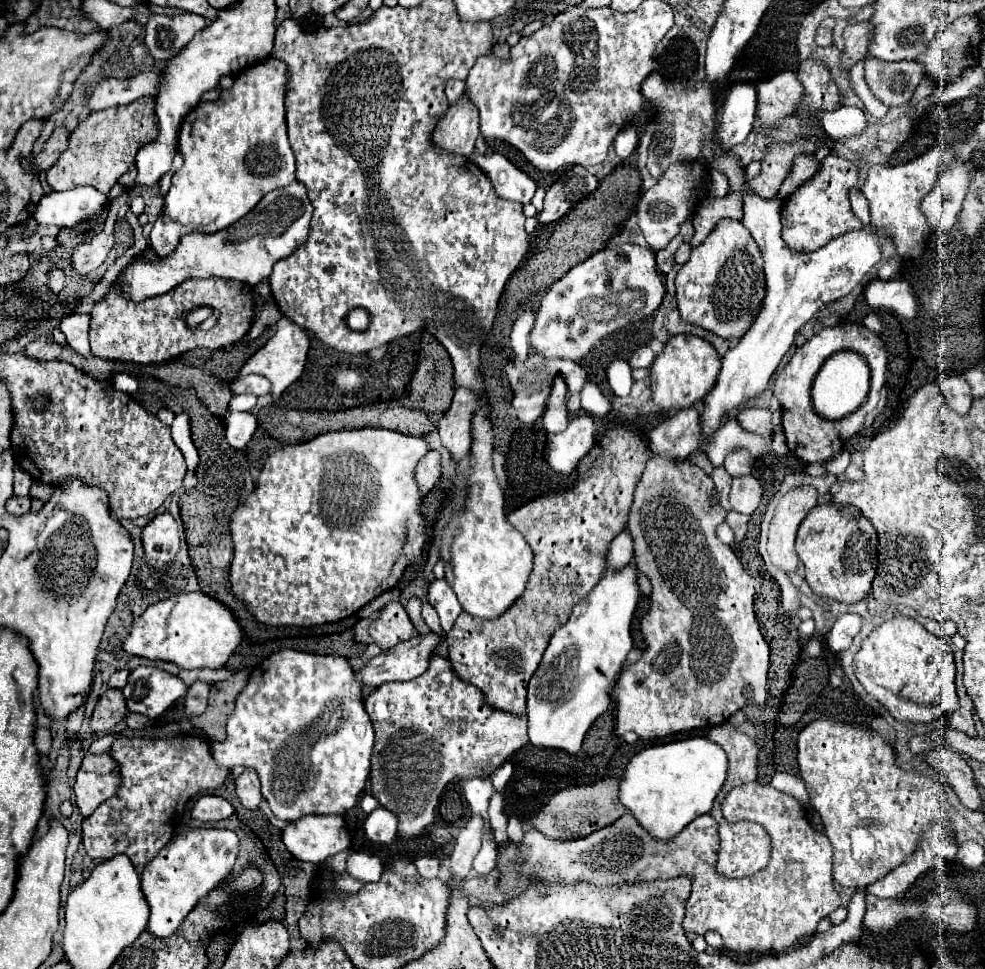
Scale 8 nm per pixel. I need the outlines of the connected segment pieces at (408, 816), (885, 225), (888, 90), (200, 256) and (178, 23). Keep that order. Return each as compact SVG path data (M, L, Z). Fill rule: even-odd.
M435 654L431 658L431 664L427 668L427 672L423 672L421 676L409 680L409 682L389 682L389 684L381 684L379 688L373 690L373 694L367 698L365 702L365 708L367 708L367 714L373 722L373 728L375 728L375 746L373 746L373 756L371 756L371 790L373 790L373 796L379 800L381 806L387 806L393 814L399 816L399 834L403 838L411 838L411 836L417 836L427 824L431 824L436 817L437 807L439 805L440 794L443 792L443 788L453 782L453 780L465 780L465 778L475 778L475 776L481 776L481 778L487 778L491 776L513 752L517 752L519 748L523 748L527 744L527 718L525 714L521 716L513 716L509 712L503 712L503 710L497 710L497 708L491 708L481 690L477 690L473 684L469 682L463 682L451 668L451 662L441 658L439 654Z
M945 145L933 146L924 154L901 164L901 166L871 166L867 172L867 180L861 188L863 196L869 202L869 226L875 230L885 230L887 238L895 244L897 254L901 258L915 258L923 250L923 242L929 234L929 224L925 214L921 212L921 200L931 192L937 182L939 166L945 152Z
M877 58L865 60L865 80L875 98L885 106L907 104L923 78L917 62L883 62Z
M295 180L285 188L277 188L265 194L247 216L243 216L237 224L231 224L227 230L219 230L213 234L201 234L201 232L185 234L177 250L173 250L173 254L169 256L155 260L135 258L117 274L113 286L119 286L121 294L133 302L143 302L147 298L167 294L171 288L179 286L189 278L217 276L217 278L239 280L255 286L261 280L269 278L271 268L277 260L287 258L293 250L297 250L307 240L311 214L313 214L313 206L311 200L307 198L307 190L301 182ZM233 232L237 234L237 242L233 242Z
M151 14L145 26L145 46L157 62L165 62L173 58L201 28L203 18L197 14Z

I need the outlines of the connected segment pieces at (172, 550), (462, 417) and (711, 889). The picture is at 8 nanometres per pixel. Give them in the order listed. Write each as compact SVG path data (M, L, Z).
M169 512L155 516L143 528L145 562L151 568L163 568L179 552L181 537L181 526Z
M457 388L451 408L439 420L441 444L449 450L451 460L459 464L469 454L471 446L471 416L477 408L477 398L467 388Z
M743 784L733 788L725 800L723 800L723 818L727 822L741 822L741 820L749 820L749 822L759 822L765 832L771 838L771 860L769 864L759 870L753 876L747 878L725 878L721 874L715 872L713 864L715 864L715 850L717 850L717 842L719 842L719 834L717 834L717 824L715 820L705 814L699 816L697 822L691 822L689 826L685 826L685 830L681 830L681 834L677 834L677 838L673 838L673 842L661 842L651 838L649 834L645 834L645 830L629 816L621 816L615 824L605 826L605 830L597 830L593 834L589 834L587 838L579 838L579 840L571 840L571 842L557 842L551 840L543 834L539 834L537 830L527 830L525 838L523 838L523 848L521 848L521 860L517 860L517 848L509 842L507 846L499 846L499 864L497 868L503 872L501 884L517 884L517 876L519 872L525 876L531 876L535 880L561 880L561 882L577 882L577 880L585 880L593 886L611 886L611 884L619 884L619 882L649 882L649 880L659 880L659 878L675 878L677 874L693 874L693 890L691 896L687 900L687 914L683 920L683 928L685 932L693 932L693 934L705 934L707 930L715 930L723 936L723 944L729 950L735 952L781 952L787 950L791 946L795 946L795 942L803 940L805 936L813 936L815 928L819 924L821 918L829 916L833 910L837 910L841 906L841 898L837 894L837 890L833 888L833 878L831 878L831 862L833 862L833 848L827 840L825 834L819 834L811 828L809 820L807 820L807 812L801 808L801 804L795 802L795 798L775 790L771 784Z

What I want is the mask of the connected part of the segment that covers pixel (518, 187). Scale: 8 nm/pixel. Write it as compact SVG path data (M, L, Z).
M477 150L469 156L481 172L493 182L493 188L499 198L519 202L519 204L529 204L533 198L537 184L531 176L521 172L517 166L513 166L503 154L479 154Z

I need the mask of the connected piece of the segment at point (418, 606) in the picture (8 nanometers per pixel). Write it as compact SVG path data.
M418 597L411 598L405 606L405 610L408 613L413 625L421 635L431 632L429 627L425 624L421 616L423 601Z

